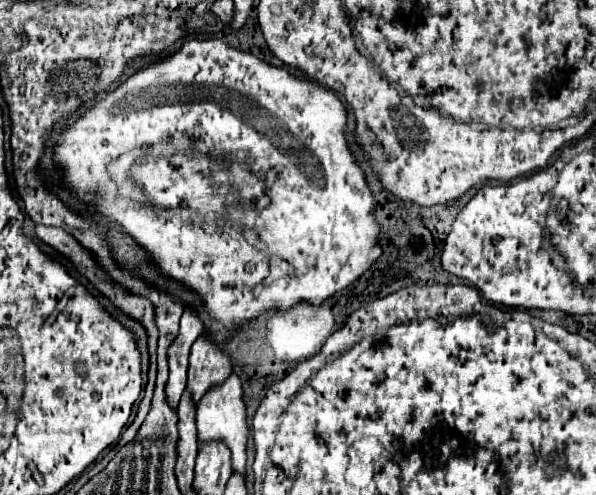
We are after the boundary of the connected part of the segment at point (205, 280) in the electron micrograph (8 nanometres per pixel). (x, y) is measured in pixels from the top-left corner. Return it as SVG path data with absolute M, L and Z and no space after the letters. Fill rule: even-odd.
M194 38L184 42L174 56L136 72L126 84L118 86L78 118L54 146L54 160L64 168L64 186L76 192L78 198L96 204L100 214L126 228L126 232L152 254L154 264L164 274L188 284L204 298L208 312L220 322L220 326L234 328L256 318L254 306L246 306L248 292L242 288L262 282L257 280L256 250L244 236L248 226L242 222L230 222L228 218L196 226L184 218L158 218L158 208L150 206L150 202L118 200L116 190L110 186L106 176L106 166L126 152L148 152L156 144L172 142L172 132L184 132L192 148L206 148L214 158L220 158L226 164L236 162L260 180L264 180L276 164L282 164L282 190L272 190L270 206L258 212L252 230L270 256L278 254L288 264L288 272L282 276L282 308L290 308L300 300L320 304L364 274L382 254L382 248L378 246L374 198L362 170L356 166L346 146L346 110L332 91L320 84L300 80L282 68L272 68L252 54L230 48L222 40ZM278 102L282 118L270 118L270 114L278 114Z

